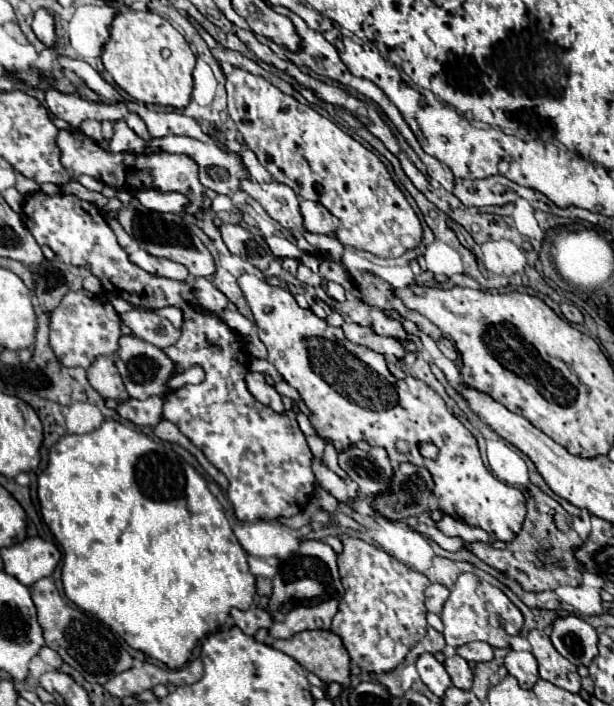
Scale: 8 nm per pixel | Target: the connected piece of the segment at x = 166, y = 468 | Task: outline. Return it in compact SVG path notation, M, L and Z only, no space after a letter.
M104 421L96 431L86 435L64 435L52 449L48 457L48 467L38 477L38 499L40 499L40 513L46 521L48 529L56 537L56 541L62 545L64 551L64 565L62 565L62 583L66 597L80 607L86 613L96 615L102 623L106 623L110 629L114 629L132 649L142 651L144 655L164 663L168 669L180 669L192 655L194 645L210 635L216 633L232 607L236 609L248 609L256 595L256 581L254 575L248 571L246 553L240 547L238 539L234 537L230 523L220 507L220 503L212 497L206 479L198 475L186 461L182 461L174 451L142 431L136 431L132 427L126 427L118 421Z

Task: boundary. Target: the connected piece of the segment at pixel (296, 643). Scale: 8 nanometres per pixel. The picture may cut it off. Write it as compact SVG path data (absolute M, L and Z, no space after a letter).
M302 631L300 635L294 635L290 639L272 639L270 645L296 659L306 671L318 675L326 685L332 681L340 683L344 689L350 685L350 659L338 635L332 635L330 631Z

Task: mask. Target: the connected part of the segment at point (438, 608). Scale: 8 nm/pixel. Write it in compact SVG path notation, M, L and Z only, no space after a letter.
M438 583L430 585L430 587L426 589L426 609L428 609L430 613L440 615L440 613L442 613L442 607L444 607L444 603L446 603L446 599L448 599L448 595L450 595L450 591L448 591L444 585L438 585Z

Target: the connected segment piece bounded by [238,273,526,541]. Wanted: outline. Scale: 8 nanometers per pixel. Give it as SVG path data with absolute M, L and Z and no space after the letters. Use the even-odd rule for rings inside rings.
M244 273L238 277L238 285L246 297L246 303L252 309L254 321L258 325L260 341L268 349L268 361L278 369L278 373L284 377L288 385L292 385L302 401L306 403L310 415L310 423L316 429L316 435L324 441L330 441L338 453L348 449L350 445L358 441L366 441L370 445L380 445L388 451L390 459L396 463L410 461L414 465L426 467L432 473L434 479L434 495L438 497L440 511L452 515L454 519L462 519L464 523L472 527L482 527L492 539L500 541L512 541L524 523L524 495L512 487L496 479L482 463L480 451L476 445L476 439L472 433L446 409L440 395L436 395L426 383L414 377L406 377L398 381L386 367L386 361L380 353L370 351L368 347L350 343L340 327L330 327L324 319L318 319L310 309L298 307L296 299L290 295L290 291L282 287L272 287L266 281L260 281L252 273ZM264 307L274 307L272 313L264 313ZM404 439L410 445L410 453L402 455L396 451L396 441ZM420 443L432 443L438 447L436 459L424 459L418 451Z

